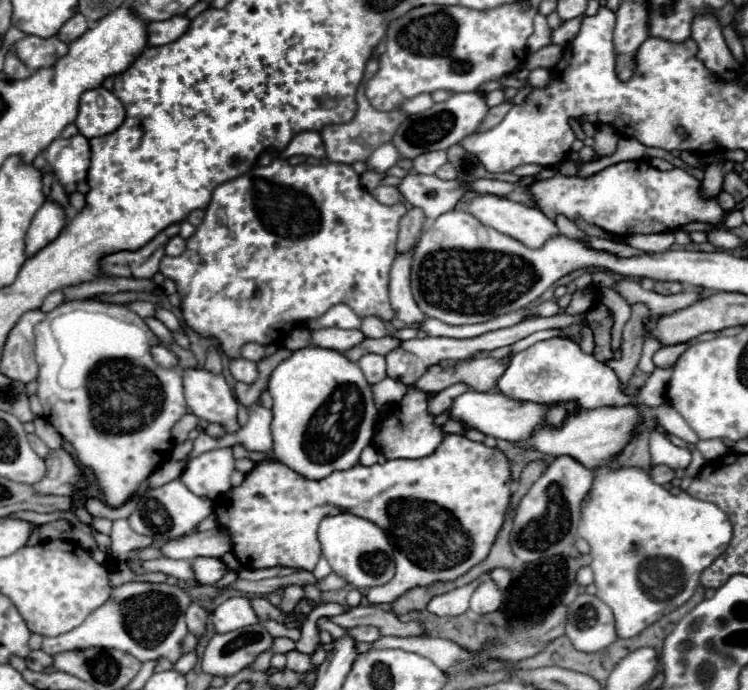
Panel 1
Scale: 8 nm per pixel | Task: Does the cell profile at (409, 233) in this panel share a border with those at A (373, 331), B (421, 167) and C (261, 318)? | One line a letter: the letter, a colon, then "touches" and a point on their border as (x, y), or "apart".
A: apart
B: apart
C: touches (398, 230)

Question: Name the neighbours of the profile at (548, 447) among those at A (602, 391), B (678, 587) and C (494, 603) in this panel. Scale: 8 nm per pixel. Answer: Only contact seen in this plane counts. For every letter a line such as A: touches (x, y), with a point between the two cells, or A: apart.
A: touches (601, 407)
B: touches (604, 460)
C: apart

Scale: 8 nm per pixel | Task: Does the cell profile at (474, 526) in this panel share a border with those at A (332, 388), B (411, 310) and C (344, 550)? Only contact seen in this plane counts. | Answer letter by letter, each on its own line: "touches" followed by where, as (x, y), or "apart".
A: touches (308, 477)
B: apart
C: touches (373, 523)

